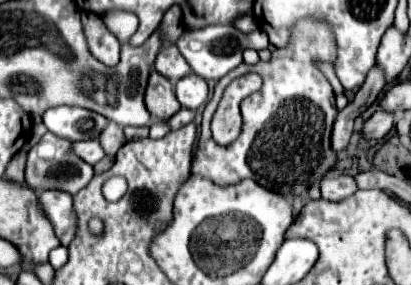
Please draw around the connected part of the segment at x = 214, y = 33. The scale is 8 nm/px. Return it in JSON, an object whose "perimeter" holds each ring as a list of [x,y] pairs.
{"perimeter":[[[209,25],[209,27],[203,27],[199,31],[185,31],[177,41],[177,47],[179,47],[181,55],[187,59],[187,63],[191,65],[191,69],[199,77],[215,79],[215,81],[219,81],[223,75],[227,75],[229,71],[233,71],[237,65],[243,63],[245,49],[261,51],[267,45],[269,45],[269,41],[267,41],[263,31],[241,33],[233,25]]]}

